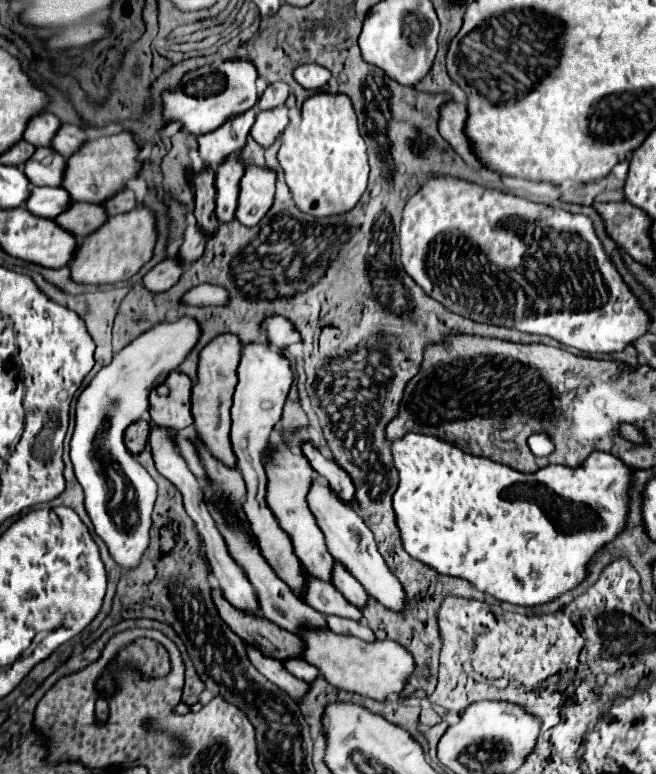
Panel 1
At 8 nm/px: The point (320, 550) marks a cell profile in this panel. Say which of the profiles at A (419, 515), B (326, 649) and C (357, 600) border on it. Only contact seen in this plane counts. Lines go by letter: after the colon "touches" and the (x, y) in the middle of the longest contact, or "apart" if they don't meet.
A: apart
B: apart
C: touches (332, 571)

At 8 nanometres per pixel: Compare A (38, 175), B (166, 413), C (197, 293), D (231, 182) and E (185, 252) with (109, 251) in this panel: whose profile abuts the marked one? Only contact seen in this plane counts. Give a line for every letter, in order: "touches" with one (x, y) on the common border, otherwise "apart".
A: apart
B: apart
C: apart
D: apart
E: apart

